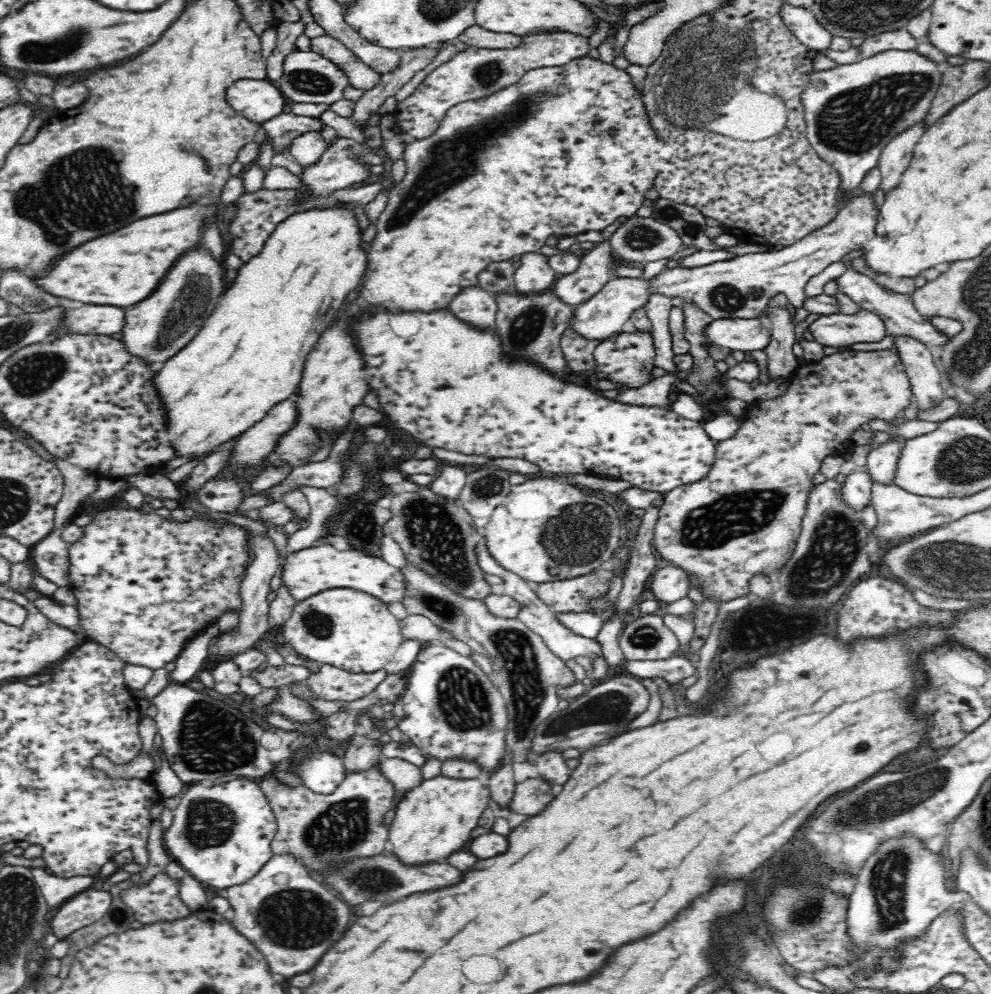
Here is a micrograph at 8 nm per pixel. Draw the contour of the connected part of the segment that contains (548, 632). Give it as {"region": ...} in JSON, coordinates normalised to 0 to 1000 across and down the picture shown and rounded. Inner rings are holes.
{"region":[[[486,540],[484,545],[480,545],[480,564],[484,571],[490,575],[490,577],[497,577],[498,579],[504,579],[507,582],[507,588],[505,588],[505,593],[508,598],[516,600],[521,606],[525,607],[526,613],[523,617],[523,622],[533,630],[535,634],[541,636],[546,640],[546,643],[551,647],[551,650],[568,665],[575,664],[575,662],[581,662],[581,660],[603,660],[607,658],[607,649],[601,645],[601,643],[593,643],[587,640],[583,640],[575,633],[571,633],[569,629],[565,628],[565,625],[559,621],[557,613],[549,606],[543,602],[543,599],[535,592],[533,584],[530,584],[526,579],[511,573],[494,556],[492,550],[490,549],[489,541]]]}

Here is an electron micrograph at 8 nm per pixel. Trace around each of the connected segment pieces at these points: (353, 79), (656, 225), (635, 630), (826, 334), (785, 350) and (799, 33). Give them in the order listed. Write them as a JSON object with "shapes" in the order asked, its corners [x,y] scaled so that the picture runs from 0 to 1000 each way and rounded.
{"shapes":[[[[328,34],[321,36],[321,38],[315,38],[313,43],[313,51],[335,61],[341,69],[347,71],[347,75],[351,77],[351,86],[353,88],[369,93],[383,82],[385,74],[379,72],[374,66],[367,64],[343,40]]],[[[638,216],[616,239],[620,256],[630,264],[676,262],[690,255],[688,240],[677,227],[659,218]]],[[[660,616],[648,618],[629,631],[624,640],[624,648],[628,659],[633,664],[670,664],[676,662],[684,654],[684,643],[677,632],[668,623],[668,618]]],[[[872,311],[860,318],[847,315],[831,317],[819,324],[816,331],[821,343],[830,349],[842,350],[858,348],[864,344],[888,344],[896,337],[888,318]]],[[[786,295],[775,302],[771,314],[773,324],[777,329],[778,343],[772,350],[776,377],[779,381],[797,381],[807,364],[799,355],[799,348],[805,340],[802,335],[801,318],[794,311],[794,298]]],[[[791,2],[785,10],[785,15],[808,44],[816,46],[823,52],[837,48],[841,34],[825,22],[817,7],[812,8]]]]}

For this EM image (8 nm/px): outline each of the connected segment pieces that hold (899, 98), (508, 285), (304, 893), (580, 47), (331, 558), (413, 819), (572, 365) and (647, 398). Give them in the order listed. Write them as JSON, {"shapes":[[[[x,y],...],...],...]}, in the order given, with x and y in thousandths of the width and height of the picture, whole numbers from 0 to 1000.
{"shapes":[[[[893,50],[868,59],[868,62],[819,72],[815,89],[808,95],[812,107],[813,135],[826,158],[840,167],[848,178],[844,193],[846,209],[868,190],[872,177],[886,167],[889,153],[898,141],[933,119],[949,89],[951,77],[949,64],[922,50]]],[[[518,263],[496,264],[481,277],[482,289],[496,294],[520,294]]],[[[295,859],[275,861],[248,887],[227,894],[233,909],[235,933],[270,964],[273,978],[297,982],[317,974],[341,944],[355,931],[352,910],[335,901],[329,891],[315,885],[307,869]]],[[[541,30],[529,34],[527,43],[517,49],[490,49],[473,47],[462,52],[453,61],[434,72],[421,90],[401,105],[399,123],[417,141],[432,139],[460,105],[480,99],[492,98],[516,85],[523,82],[529,74],[547,66],[567,66],[580,58],[593,55],[593,37],[572,30]]],[[[316,547],[316,549],[289,557],[282,575],[285,589],[291,593],[291,597],[305,606],[325,594],[335,592],[355,592],[365,594],[375,600],[379,600],[385,606],[405,605],[410,600],[408,578],[404,570],[396,569],[387,565],[385,561],[373,561],[359,553],[343,555],[335,549]]],[[[442,779],[430,783],[405,805],[398,808],[399,823],[393,831],[397,857],[410,870],[448,867],[456,857],[466,855],[474,845],[474,837],[483,830],[483,823],[496,800],[483,783],[454,783]]],[[[576,330],[571,331],[565,343],[565,350],[569,355],[571,366],[579,374],[602,373],[598,354],[607,343],[608,341],[595,342],[589,340],[584,334]]],[[[670,376],[665,380],[648,386],[645,390],[634,391],[627,394],[621,401],[630,406],[642,406],[646,408],[674,409],[681,397],[679,386],[688,383],[680,378]]]]}

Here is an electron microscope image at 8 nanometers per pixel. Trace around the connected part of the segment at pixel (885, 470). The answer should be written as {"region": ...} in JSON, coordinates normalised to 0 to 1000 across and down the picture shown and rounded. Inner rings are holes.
{"region":[[[898,439],[875,458],[874,471],[883,485],[900,488],[904,467],[912,449],[912,445],[908,445],[903,440]]]}

